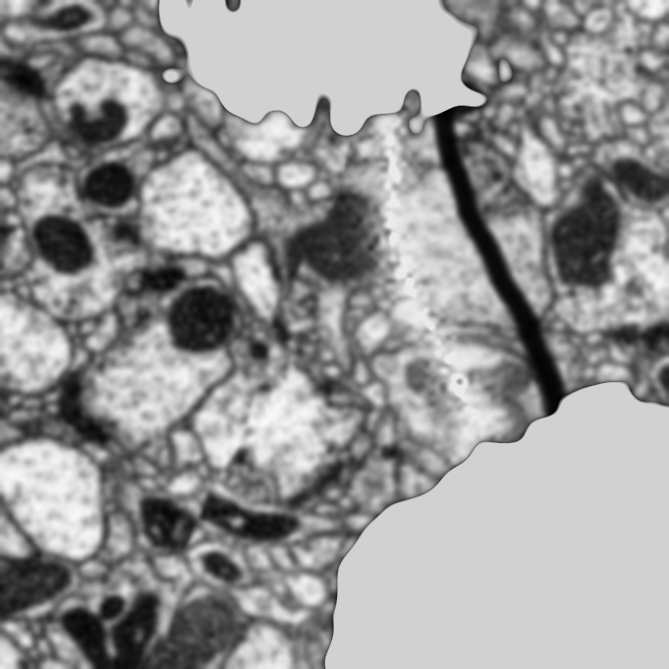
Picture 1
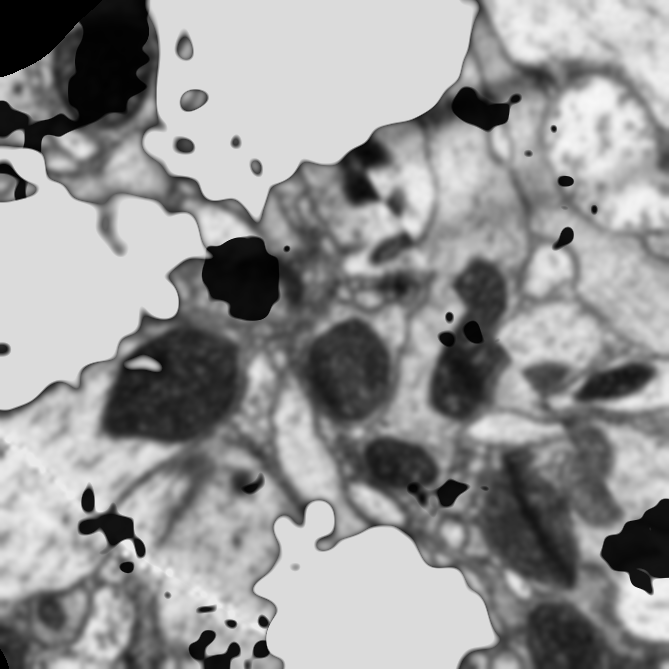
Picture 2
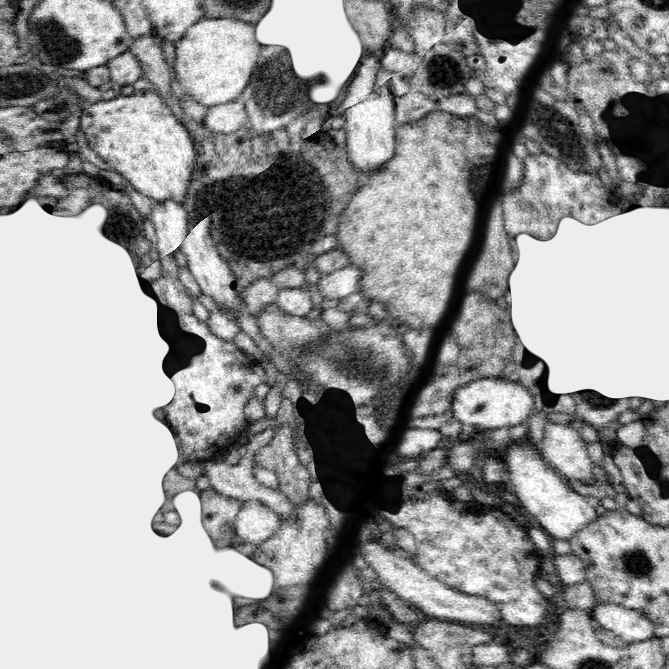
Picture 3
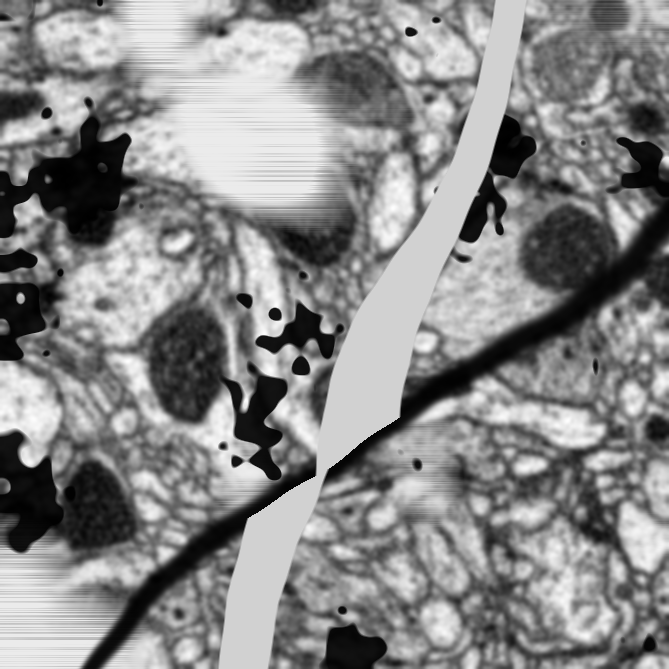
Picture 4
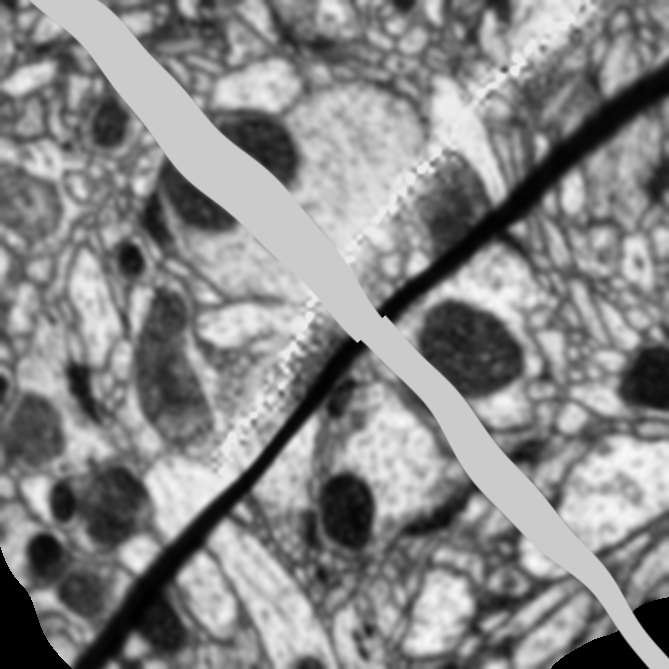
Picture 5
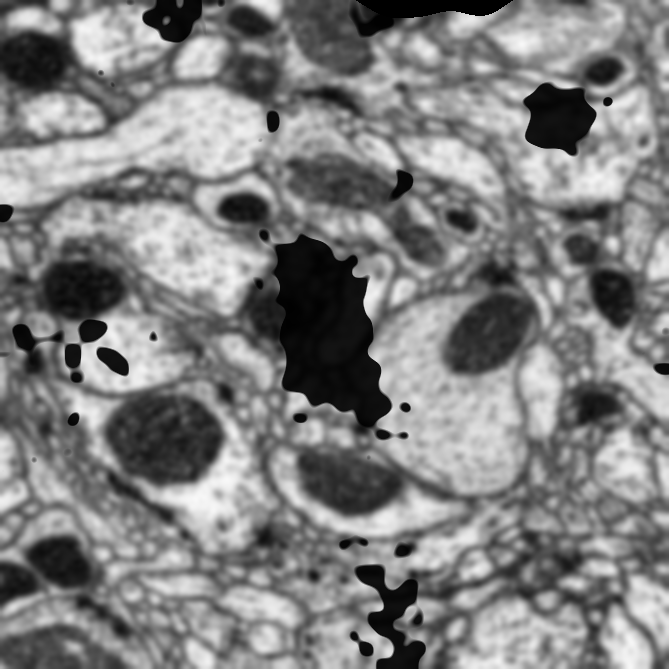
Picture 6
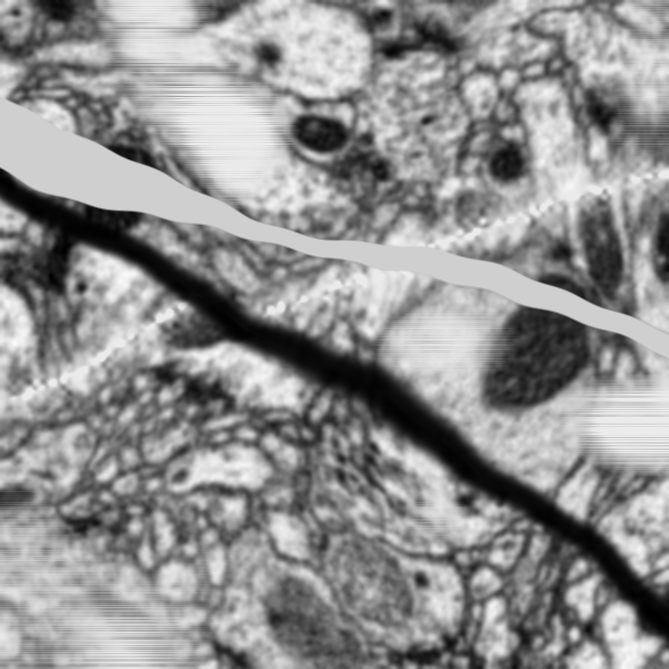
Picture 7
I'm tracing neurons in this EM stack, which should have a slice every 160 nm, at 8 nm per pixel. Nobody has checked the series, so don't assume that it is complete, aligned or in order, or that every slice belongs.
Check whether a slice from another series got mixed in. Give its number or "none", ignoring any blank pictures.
2

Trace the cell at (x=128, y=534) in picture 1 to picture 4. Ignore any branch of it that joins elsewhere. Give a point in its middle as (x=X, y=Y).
(x=62, y=453)

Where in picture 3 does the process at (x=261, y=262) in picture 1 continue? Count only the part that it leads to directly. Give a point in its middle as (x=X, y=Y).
(x=170, y=221)

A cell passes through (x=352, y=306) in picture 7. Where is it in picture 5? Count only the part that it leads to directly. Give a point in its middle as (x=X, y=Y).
(x=224, y=328)

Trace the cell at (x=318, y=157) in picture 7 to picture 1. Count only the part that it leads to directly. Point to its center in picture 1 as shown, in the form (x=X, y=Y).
(x=292, y=176)

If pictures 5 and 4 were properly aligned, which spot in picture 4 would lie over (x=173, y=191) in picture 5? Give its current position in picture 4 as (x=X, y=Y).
(x=571, y=221)

